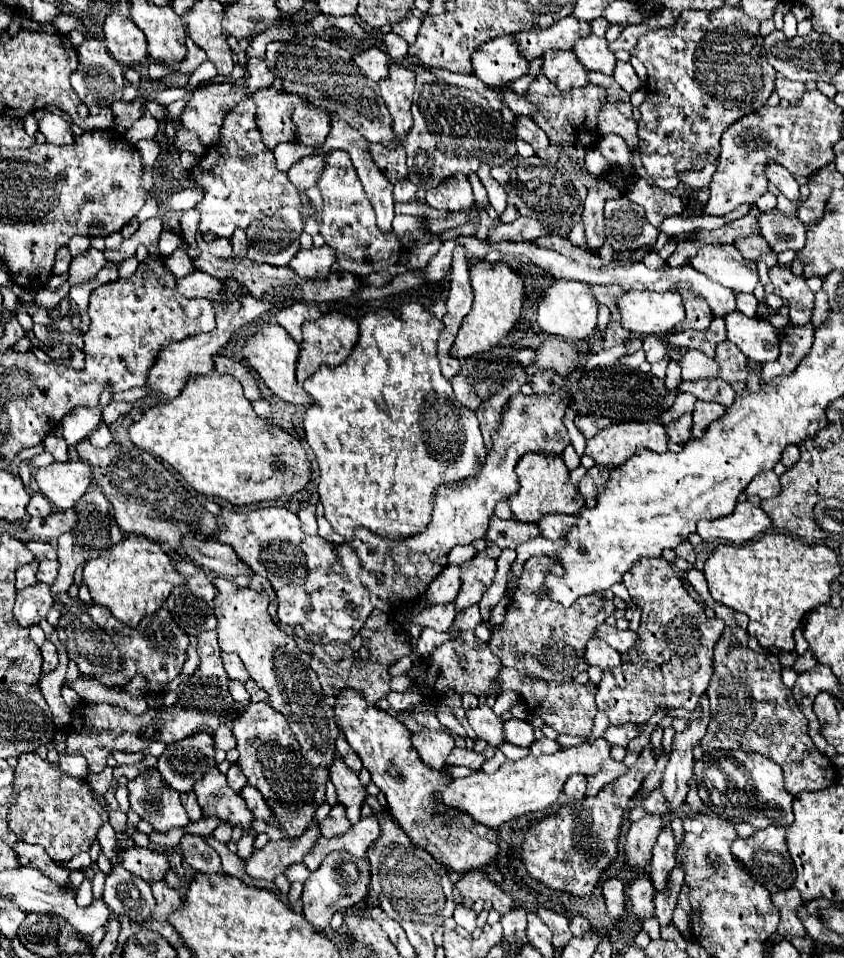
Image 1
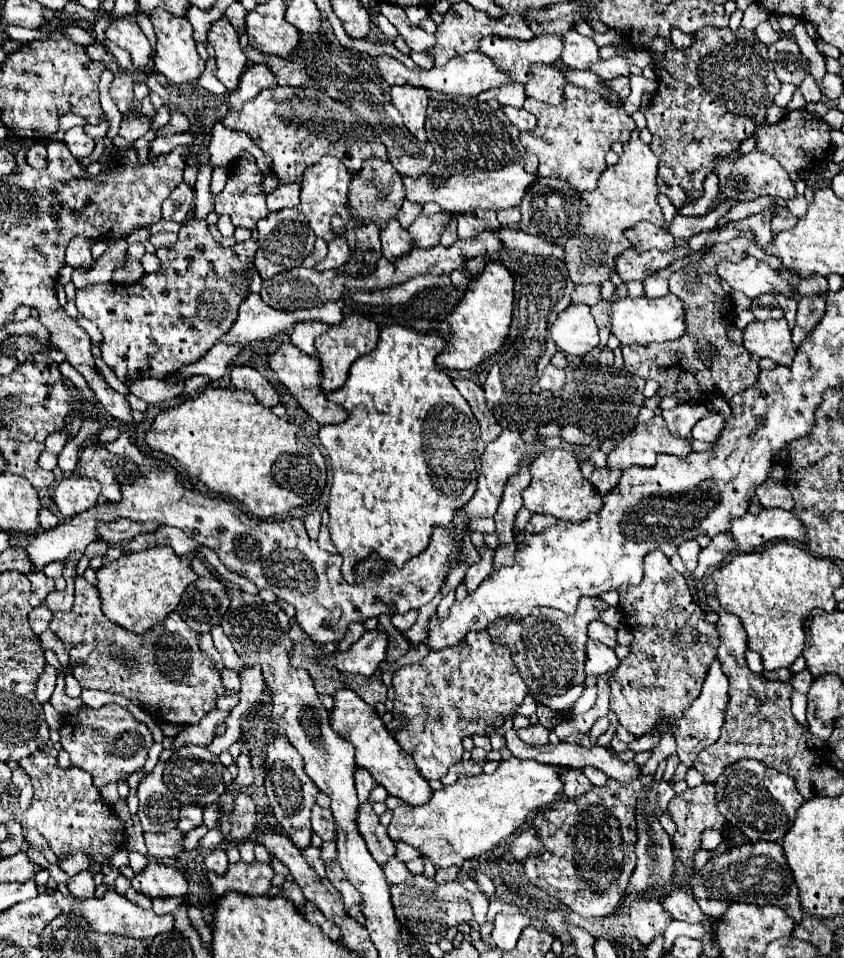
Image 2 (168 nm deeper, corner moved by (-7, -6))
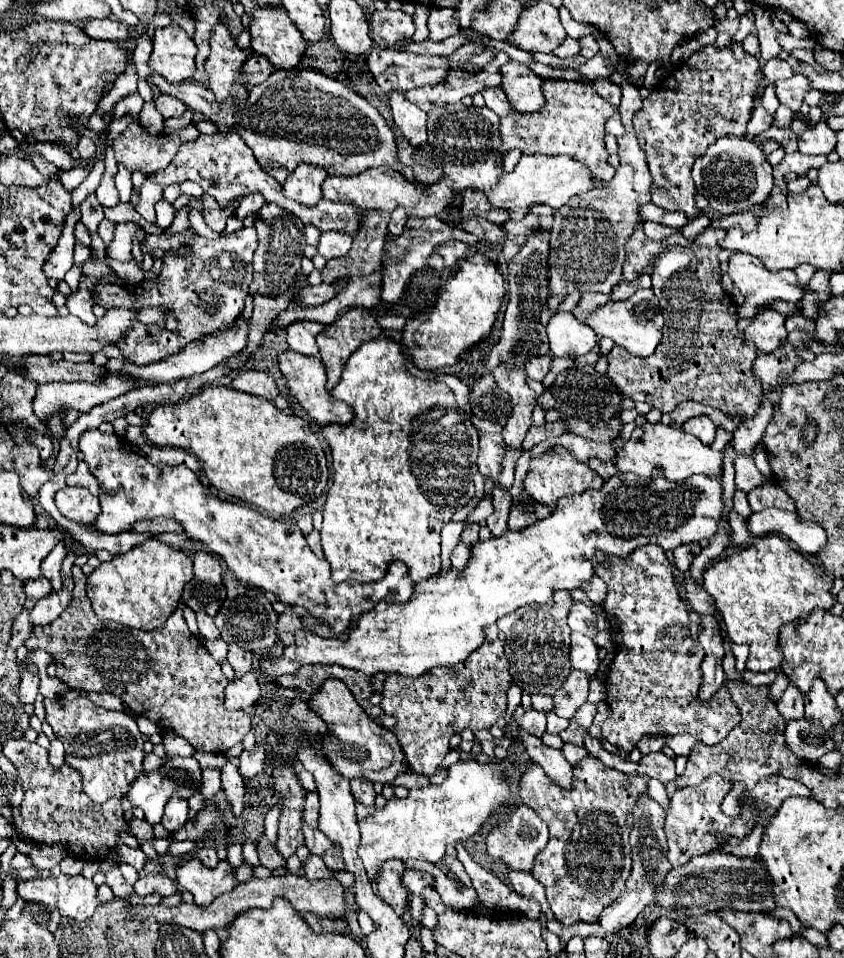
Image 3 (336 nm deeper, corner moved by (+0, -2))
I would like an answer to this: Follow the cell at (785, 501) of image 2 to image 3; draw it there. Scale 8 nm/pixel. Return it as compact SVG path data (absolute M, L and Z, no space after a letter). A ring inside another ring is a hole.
M767 483L763 487L755 487L749 495L749 505L751 511L757 513L765 507L779 507L779 509L787 509L787 511L795 511L795 503L793 499L777 485L777 483Z

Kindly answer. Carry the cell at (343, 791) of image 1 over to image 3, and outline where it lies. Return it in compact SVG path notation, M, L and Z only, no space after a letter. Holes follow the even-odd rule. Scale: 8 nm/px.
M391 859L391 861L383 863L383 869L379 871L379 879L377 879L379 897L385 899L393 909L397 909L397 907L405 909L407 907L409 891L401 883L401 877L405 871L407 871L405 863L399 859Z

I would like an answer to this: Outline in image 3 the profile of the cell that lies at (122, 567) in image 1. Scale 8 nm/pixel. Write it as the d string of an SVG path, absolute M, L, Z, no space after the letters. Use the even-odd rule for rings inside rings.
M157 539L135 545L131 551L101 563L87 579L93 611L103 621L117 621L135 629L157 629L177 609L185 585L191 581L191 559Z

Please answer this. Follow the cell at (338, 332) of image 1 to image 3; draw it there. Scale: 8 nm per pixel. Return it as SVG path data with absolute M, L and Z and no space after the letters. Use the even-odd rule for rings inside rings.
M355 307L317 335L319 355L327 367L327 391L339 383L343 365L351 353L381 333L383 327L375 321L375 317L371 319L371 313L363 307Z

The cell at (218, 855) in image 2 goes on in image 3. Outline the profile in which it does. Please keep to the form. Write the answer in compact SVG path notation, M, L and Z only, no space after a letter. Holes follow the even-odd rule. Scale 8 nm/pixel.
M203 847L203 849L199 849L199 851L197 851L197 859L199 859L205 867L209 867L209 869L219 863L217 851L215 851L213 847Z

